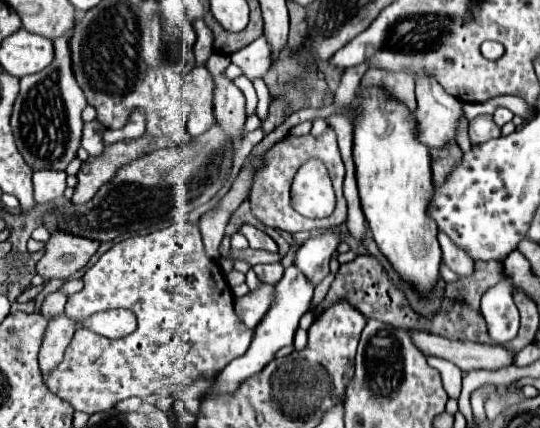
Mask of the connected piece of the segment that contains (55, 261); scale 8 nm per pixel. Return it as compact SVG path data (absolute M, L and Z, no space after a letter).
M53 232L45 246L43 258L37 262L37 274L43 276L43 280L69 278L91 260L97 248L99 242L95 240Z

